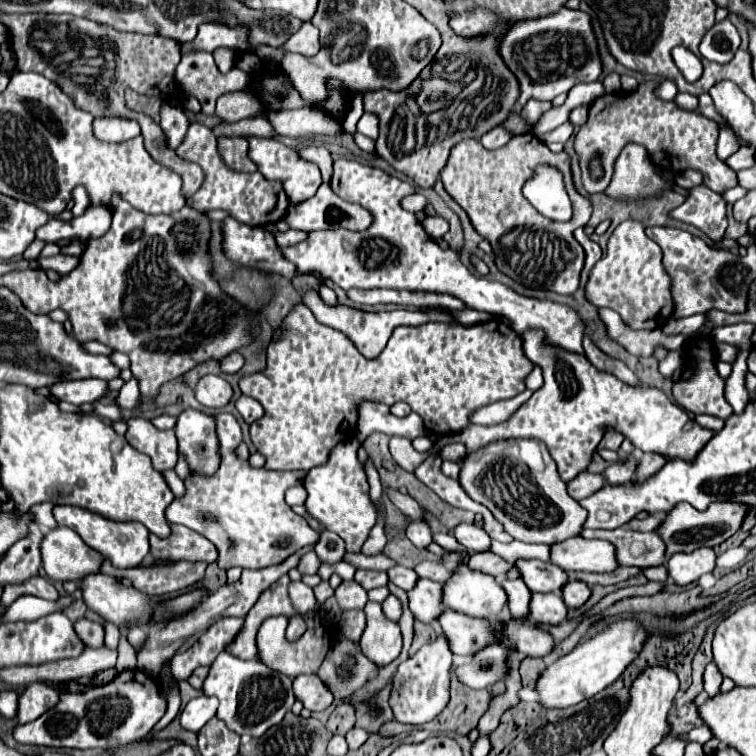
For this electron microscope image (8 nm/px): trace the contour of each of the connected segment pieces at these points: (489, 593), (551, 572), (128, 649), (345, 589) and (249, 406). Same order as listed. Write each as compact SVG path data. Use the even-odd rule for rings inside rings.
M467 563L457 565L443 585L443 607L465 613L469 617L495 619L505 603L505 591L495 577L471 569Z
M517 559L517 569L531 591L549 593L561 591L567 583L567 573L555 563L545 563L539 559Z
M121 629L121 643L119 643L119 659L117 659L117 671L137 669L137 659L133 655L133 647L127 643L129 629Z
M343 581L335 589L335 597L337 597L337 603L339 603L341 611L363 609L365 603L367 603L367 591L361 589L361 585L357 585L355 581Z
M241 395L241 397L235 401L235 407L237 407L237 411L241 413L241 417L243 417L249 425L251 425L253 421L257 421L259 417L265 415L265 409L261 409L261 403L255 401L255 399L251 399L251 397L247 397L247 395Z

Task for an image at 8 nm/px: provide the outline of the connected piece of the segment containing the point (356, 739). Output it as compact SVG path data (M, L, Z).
M353 727L345 737L347 737L347 743L349 743L349 749L355 751L355 749L359 749L367 741L369 733L365 729L361 729L361 727Z

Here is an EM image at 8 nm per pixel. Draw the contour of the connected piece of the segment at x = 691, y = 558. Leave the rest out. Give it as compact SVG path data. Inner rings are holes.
M701 547L691 553L671 555L667 561L669 579L677 585L689 585L697 581L701 575L711 573L715 569L715 551L711 547Z

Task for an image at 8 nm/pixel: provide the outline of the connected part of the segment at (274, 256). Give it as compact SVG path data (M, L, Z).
M229 217L223 223L223 233L223 251L229 259L253 269L275 271L287 279L293 279L297 275L293 265L281 257L273 235L264 227L251 227Z

